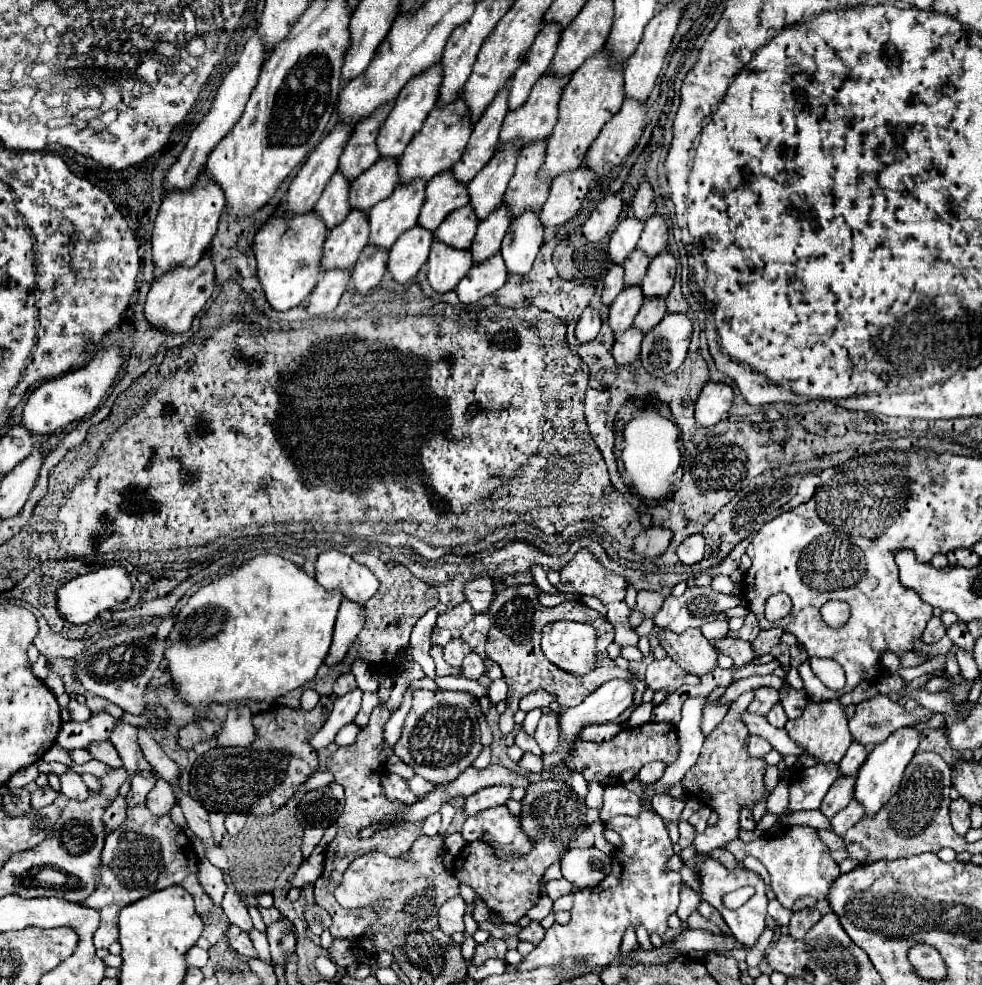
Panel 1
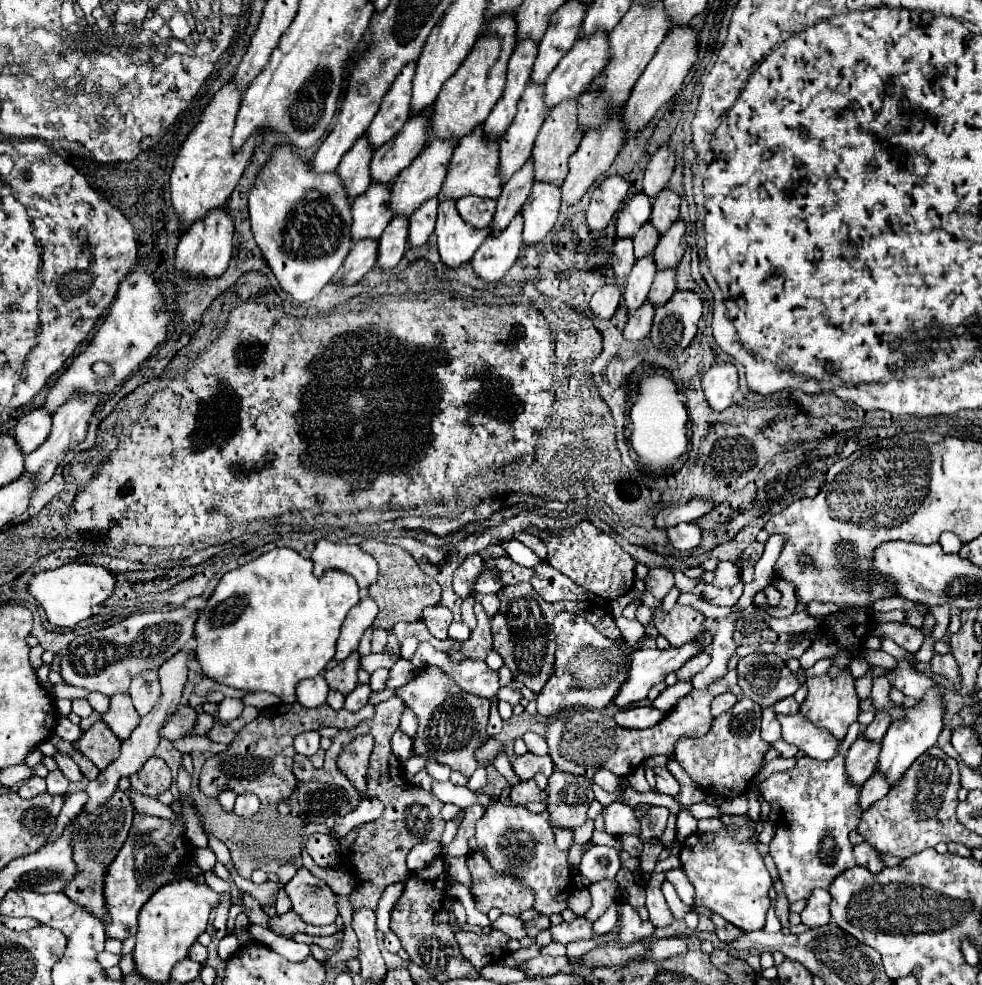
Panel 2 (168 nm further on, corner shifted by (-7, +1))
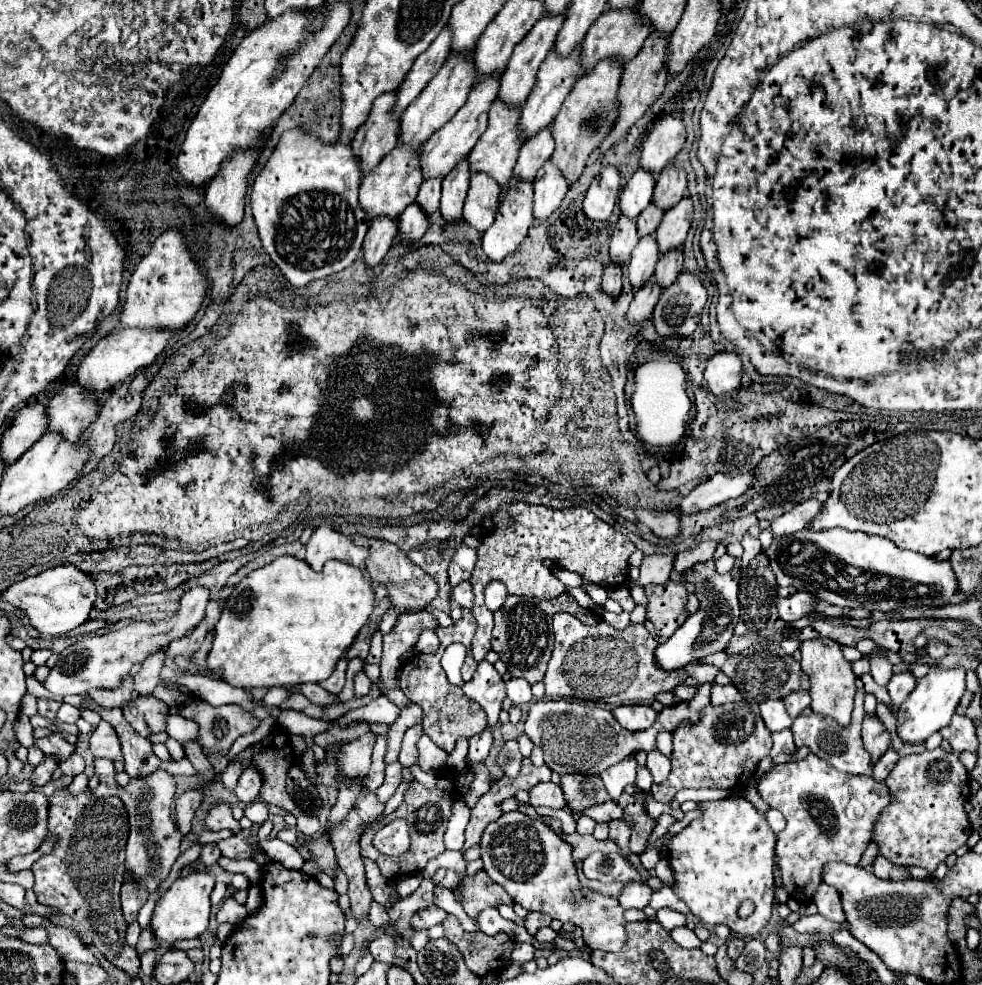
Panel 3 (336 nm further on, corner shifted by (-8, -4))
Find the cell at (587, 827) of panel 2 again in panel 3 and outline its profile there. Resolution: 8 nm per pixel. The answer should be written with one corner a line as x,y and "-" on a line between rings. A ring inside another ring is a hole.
518,811
504,813
484,829
480,849
484,871
524,909
540,911
562,923
570,921
582,927
584,941
590,949
618,951
626,943
626,921
620,903
594,891
582,891
572,861
572,845
562,841
542,821
530,819

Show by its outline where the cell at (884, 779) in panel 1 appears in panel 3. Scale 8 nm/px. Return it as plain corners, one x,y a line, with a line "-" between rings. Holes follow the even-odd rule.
938,665
938,669
930,669
928,675
918,679
916,689
908,695
908,699
904,701
904,705
900,705
896,713
896,719
898,719
896,733
904,743
910,743
910,745
924,743
930,735
938,733
940,727
946,727
950,723
958,707
958,701
966,691
964,675
966,675
964,669
944,669

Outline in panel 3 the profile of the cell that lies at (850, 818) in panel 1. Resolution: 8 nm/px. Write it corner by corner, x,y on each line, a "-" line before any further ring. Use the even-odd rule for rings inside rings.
888,749
886,753
884,753
884,757
874,765
874,771
872,771
872,779
876,779
876,781
884,781
886,777
888,777
888,773
892,771
892,767
896,765
896,761
898,761
900,757
898,757
898,753
894,751
894,749

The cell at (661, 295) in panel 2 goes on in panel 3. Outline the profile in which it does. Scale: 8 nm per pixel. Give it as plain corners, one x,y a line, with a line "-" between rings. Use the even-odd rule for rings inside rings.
674,249
672,253
664,253
656,265
656,273
654,273
654,281
662,287
668,289
676,277
682,271
682,249

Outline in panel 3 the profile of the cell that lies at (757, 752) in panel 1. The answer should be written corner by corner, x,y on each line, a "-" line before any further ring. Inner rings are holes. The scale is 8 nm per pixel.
764,701
760,705
760,713
762,713
762,719
764,719
768,731
782,731
782,729
790,727
790,723
792,723
782,701

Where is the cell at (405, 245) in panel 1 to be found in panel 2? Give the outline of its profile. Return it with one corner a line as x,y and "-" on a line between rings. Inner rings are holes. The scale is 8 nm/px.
433,196
419,208
419,212
413,212
409,220
409,246
411,248
421,248
423,244
429,242
433,230
435,230
435,218
437,218
437,206
439,198

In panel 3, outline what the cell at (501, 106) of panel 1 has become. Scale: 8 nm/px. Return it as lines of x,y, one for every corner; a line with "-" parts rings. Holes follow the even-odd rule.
560,13
560,17
544,17
528,31
528,35
520,41
520,45
516,45
512,61
508,63
508,69
504,71
504,77
500,79
500,89
498,89
498,99
504,101
510,107
520,107
524,105
524,101
528,99
528,93
532,91
534,79
536,79
536,71
540,67
540,63
546,59
548,51
554,47
556,41
556,33
560,31
564,21
564,13

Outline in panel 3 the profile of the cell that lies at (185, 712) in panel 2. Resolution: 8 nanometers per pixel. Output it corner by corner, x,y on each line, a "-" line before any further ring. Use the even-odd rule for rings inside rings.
136,697
132,705
124,707
126,721
140,737
150,737
166,731
168,715
170,707
156,697

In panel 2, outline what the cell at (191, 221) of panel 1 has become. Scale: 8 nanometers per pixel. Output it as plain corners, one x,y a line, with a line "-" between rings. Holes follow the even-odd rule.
233,80
223,84
221,90
205,106
199,122
189,132
189,136
185,138
185,142
181,144
175,156
175,164
171,172
171,198
177,210
177,216
183,224
183,230
187,230
195,220
203,218
209,210
221,208
227,204
235,184
239,182
245,166
253,156
255,140
259,134
251,136
251,140
247,140
247,144
243,144
239,152
231,148
235,116
241,106
241,98
243,98
243,90
235,86

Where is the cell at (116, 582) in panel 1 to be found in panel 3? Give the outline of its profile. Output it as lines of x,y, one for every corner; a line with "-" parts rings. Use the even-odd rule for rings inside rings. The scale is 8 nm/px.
60,565
54,569
42,571
34,577
26,577
18,581
8,591
4,591
4,599
12,603
14,607
22,609
26,617
30,617
30,623
42,635
56,637
56,635
64,635
76,629
88,619
90,609
94,607
94,599
96,599
96,583
88,573
80,571
78,567

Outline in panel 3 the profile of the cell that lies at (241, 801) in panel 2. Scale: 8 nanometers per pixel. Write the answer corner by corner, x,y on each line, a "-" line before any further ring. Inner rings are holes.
244,769
238,781
238,787
236,787
238,801
242,805
252,805
260,795
260,787
262,787
262,779
256,773
256,769

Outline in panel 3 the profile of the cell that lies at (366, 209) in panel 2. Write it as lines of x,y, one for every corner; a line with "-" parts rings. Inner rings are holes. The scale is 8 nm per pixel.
392,149
372,173
362,177
360,185
360,207
364,209
366,217
374,221
376,217
394,217
398,219
400,213
416,201
420,189
420,165
416,165
416,153
404,153
404,149

